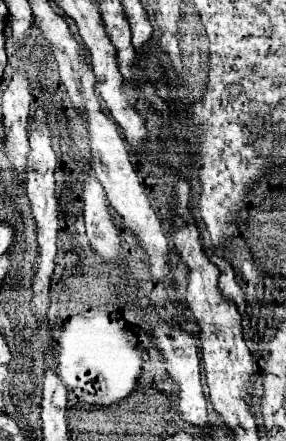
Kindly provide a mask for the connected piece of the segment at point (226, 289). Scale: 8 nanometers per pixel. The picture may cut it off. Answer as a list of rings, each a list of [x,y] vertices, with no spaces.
[[[208,252],[208,256],[210,256],[210,260],[220,268],[220,290],[224,292],[224,296],[232,298],[232,300],[236,302],[236,306],[238,306],[240,314],[244,314],[244,310],[246,310],[244,292],[242,292],[242,288],[240,288],[240,286],[238,286],[238,282],[236,282],[236,276],[234,276],[234,270],[232,270],[230,262],[228,262],[228,260],[224,260],[224,258],[214,256],[212,252]]]

